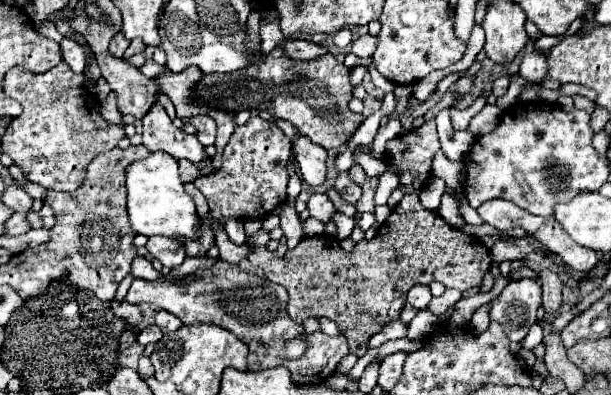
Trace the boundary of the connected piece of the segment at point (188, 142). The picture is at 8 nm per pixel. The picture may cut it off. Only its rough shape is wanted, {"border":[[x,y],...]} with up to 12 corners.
{"border":[[162,104],[142,118],[142,144],[196,166],[198,138],[176,128]]}

